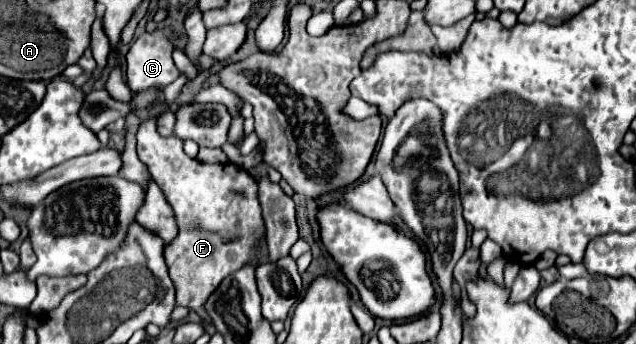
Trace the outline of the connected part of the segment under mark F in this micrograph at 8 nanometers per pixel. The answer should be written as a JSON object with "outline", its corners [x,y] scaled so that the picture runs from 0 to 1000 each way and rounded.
{"outline":[[[231,340],[228,358],[222,358],[215,381],[215,445],[269,596],[281,660],[278,689],[259,718],[266,799],[278,834],[278,887],[300,892],[322,939],[335,945],[322,904],[329,858],[357,799],[373,788],[373,776],[382,776],[401,747],[420,753],[404,532],[392,497],[376,480],[332,480],[294,456],[285,404],[247,392],[244,340]]]}

